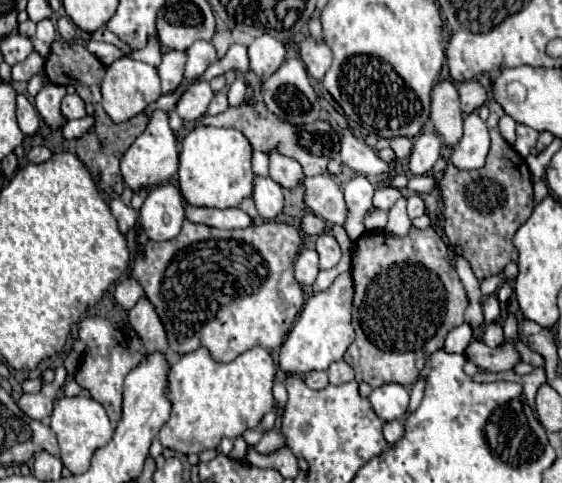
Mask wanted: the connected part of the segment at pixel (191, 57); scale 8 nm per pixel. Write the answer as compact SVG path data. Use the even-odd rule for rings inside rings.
M194 42L186 50L186 66L184 66L184 80L198 78L212 62L216 60L216 50L210 42Z

